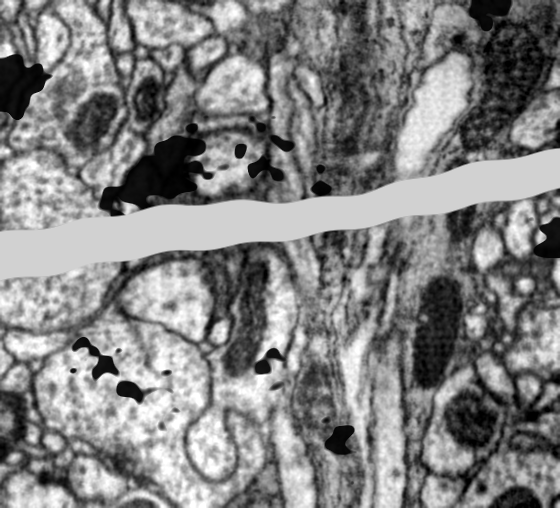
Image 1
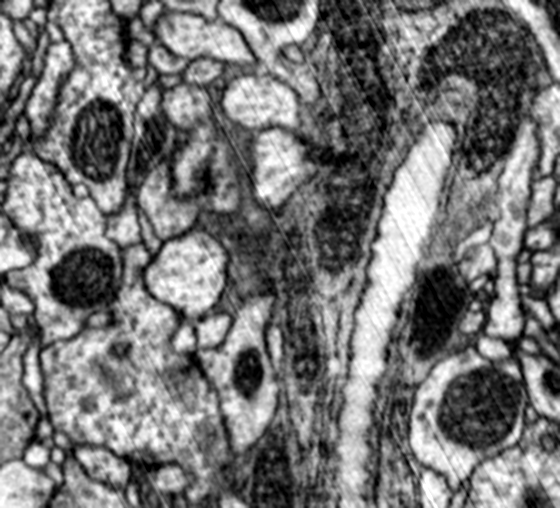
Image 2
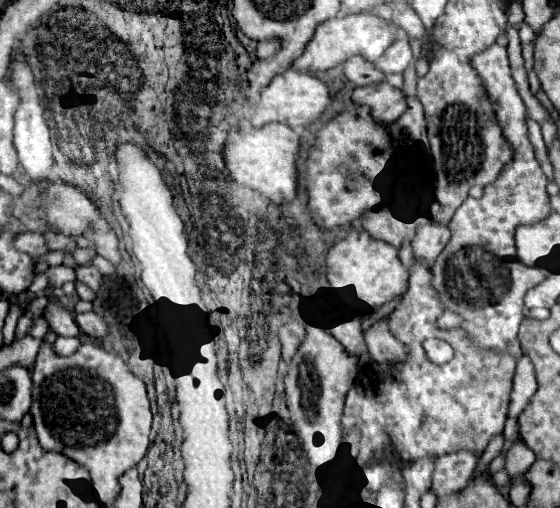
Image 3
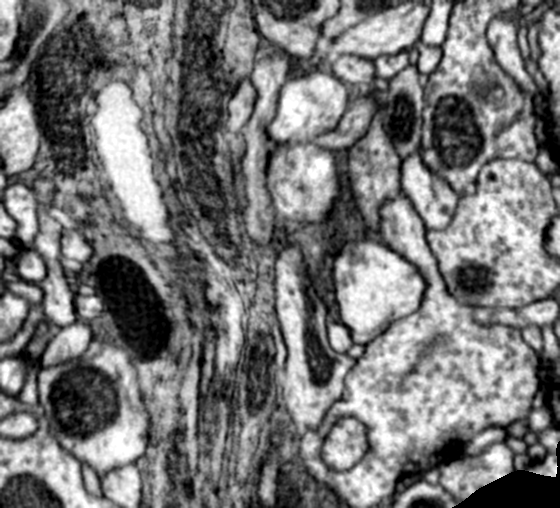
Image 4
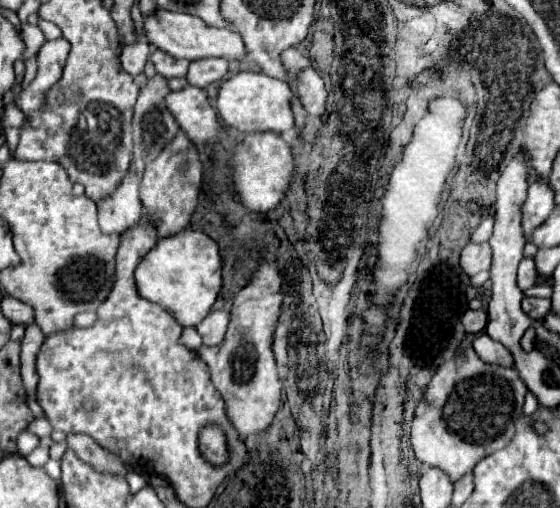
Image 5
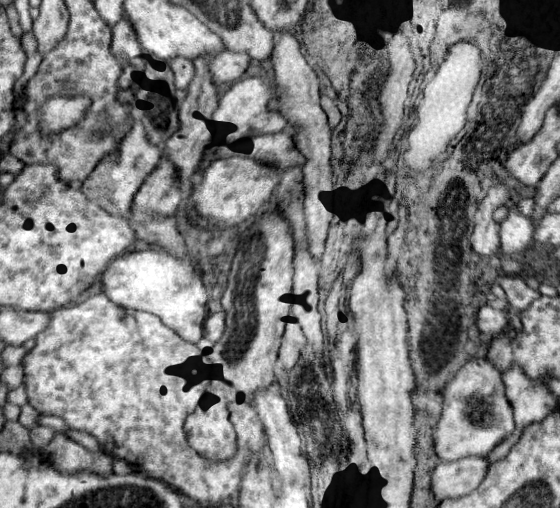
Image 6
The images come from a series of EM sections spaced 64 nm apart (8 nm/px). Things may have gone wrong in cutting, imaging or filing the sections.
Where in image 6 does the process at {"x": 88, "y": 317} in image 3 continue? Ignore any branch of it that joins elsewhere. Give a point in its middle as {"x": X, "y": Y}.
{"x": 491, "y": 320}

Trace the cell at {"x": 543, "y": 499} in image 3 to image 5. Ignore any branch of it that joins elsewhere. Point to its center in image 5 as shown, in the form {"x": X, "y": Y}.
{"x": 20, "y": 499}

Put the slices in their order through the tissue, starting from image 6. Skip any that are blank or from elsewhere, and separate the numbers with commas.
6, 1, 4, 5, 2, 3

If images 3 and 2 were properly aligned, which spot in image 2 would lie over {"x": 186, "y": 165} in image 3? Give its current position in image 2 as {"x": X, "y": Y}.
{"x": 373, "y": 165}

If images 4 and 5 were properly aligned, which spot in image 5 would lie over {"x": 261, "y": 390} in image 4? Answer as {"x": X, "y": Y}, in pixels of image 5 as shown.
{"x": 305, "y": 391}

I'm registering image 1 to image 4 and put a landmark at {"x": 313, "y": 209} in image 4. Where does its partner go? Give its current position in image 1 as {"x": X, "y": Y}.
{"x": 224, "y": 182}

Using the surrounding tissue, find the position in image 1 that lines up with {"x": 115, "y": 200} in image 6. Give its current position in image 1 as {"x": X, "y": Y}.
{"x": 107, "y": 180}

